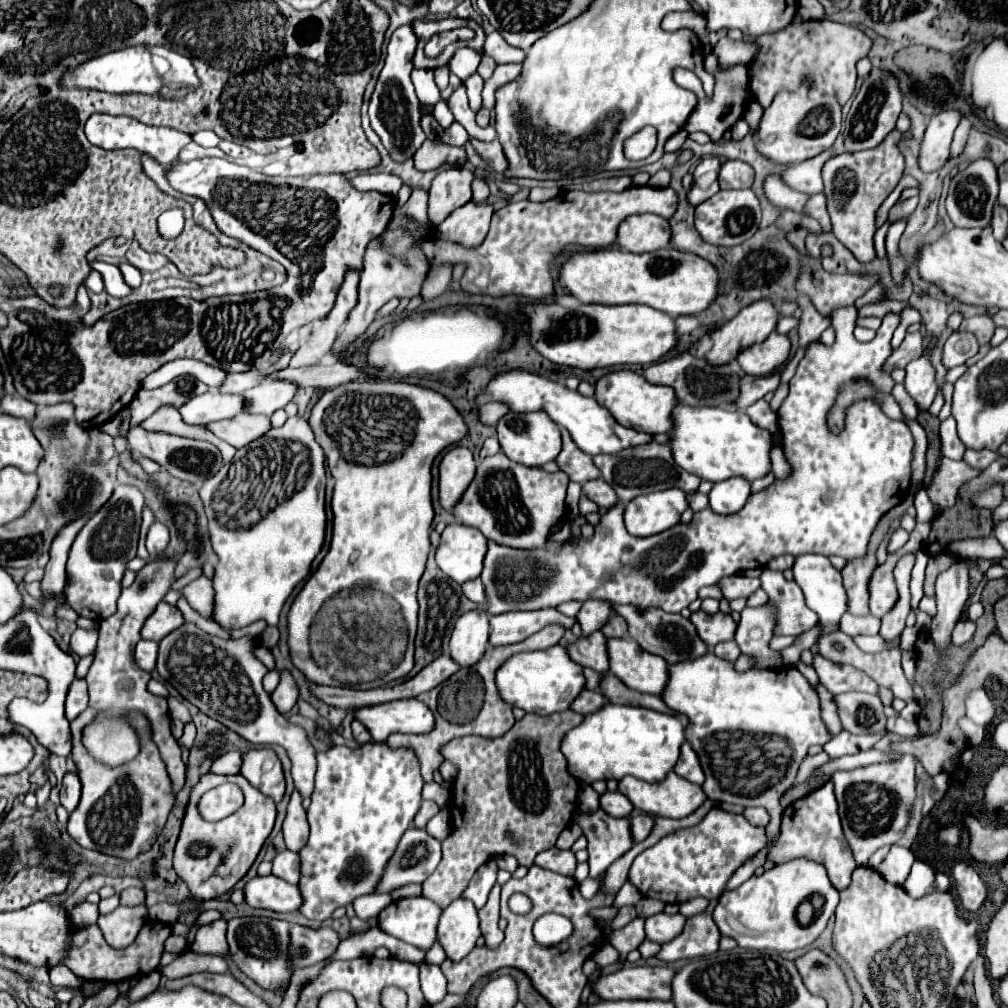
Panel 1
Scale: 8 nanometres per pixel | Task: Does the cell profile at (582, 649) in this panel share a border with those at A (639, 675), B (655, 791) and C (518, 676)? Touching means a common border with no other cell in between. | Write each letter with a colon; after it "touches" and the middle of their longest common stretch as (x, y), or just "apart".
A: touches (607, 655)
B: apart
C: touches (572, 658)

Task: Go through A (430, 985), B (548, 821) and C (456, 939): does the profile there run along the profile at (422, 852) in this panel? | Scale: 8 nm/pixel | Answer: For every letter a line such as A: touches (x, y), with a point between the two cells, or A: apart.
A: apart
B: touches (437, 864)
C: apart

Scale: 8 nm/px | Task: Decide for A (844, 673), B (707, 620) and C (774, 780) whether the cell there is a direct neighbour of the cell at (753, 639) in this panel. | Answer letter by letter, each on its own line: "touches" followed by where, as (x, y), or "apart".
A: apart
B: touches (735, 631)
C: touches (767, 668)

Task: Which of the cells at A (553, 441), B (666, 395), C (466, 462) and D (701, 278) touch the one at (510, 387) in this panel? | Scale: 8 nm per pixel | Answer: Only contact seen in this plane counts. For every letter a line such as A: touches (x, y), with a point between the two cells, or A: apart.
A: touches (538, 410)
B: touches (617, 420)
C: apart
D: apart

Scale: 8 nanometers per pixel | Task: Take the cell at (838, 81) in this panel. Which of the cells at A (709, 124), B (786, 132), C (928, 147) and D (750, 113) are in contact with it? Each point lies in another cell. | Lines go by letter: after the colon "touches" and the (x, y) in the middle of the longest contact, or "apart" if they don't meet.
A: touches (748, 80)
B: touches (784, 89)
C: apart
D: touches (758, 102)

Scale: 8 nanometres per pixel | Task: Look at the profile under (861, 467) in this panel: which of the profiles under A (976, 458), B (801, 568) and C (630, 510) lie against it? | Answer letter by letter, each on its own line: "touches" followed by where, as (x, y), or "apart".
A: apart
B: touches (813, 553)
C: touches (642, 536)

